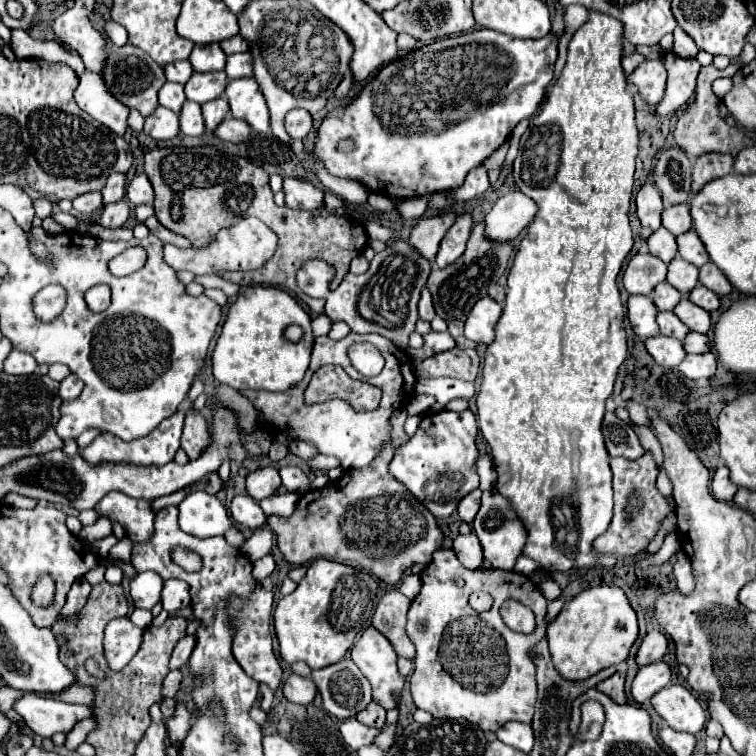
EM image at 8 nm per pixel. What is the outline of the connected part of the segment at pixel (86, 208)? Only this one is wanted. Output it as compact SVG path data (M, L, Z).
M84 193L80 197L76 197L74 201L74 209L78 215L90 215L102 209L102 195L100 193Z

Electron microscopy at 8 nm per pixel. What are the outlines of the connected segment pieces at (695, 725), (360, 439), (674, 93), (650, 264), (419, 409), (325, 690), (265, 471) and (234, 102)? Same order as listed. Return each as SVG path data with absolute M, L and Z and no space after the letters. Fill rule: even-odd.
M670 685L658 691L652 697L652 707L666 719L672 729L692 735L700 733L708 719L708 713L698 695L684 685Z
M348 333L344 339L340 341L332 341L330 337L316 337L314 343L314 351L312 351L312 363L310 369L306 373L306 377L294 385L292 389L288 389L286 393L266 393L266 391L240 391L244 397L250 399L250 403L262 413L262 417L268 421L270 425L270 433L284 433L288 437L292 437L294 441L308 441L314 443L318 453L322 455L332 455L340 461L342 469L352 469L352 467L364 467L370 465L370 461L376 457L376 453L384 447L384 443L390 437L390 415L402 405L404 401L404 375L402 375L402 367L410 367L410 357L406 355L404 349L396 349L396 345L392 345L392 341L388 341L386 337L380 337L378 333L374 335L358 335L358 333ZM356 341L370 341L372 345L376 345L380 349L380 353L386 359L386 367L378 377L364 377L360 373L356 373L350 365L348 359L348 347ZM322 365L340 365L348 377L356 379L356 381L366 381L370 385L376 385L382 389L382 403L376 411L370 413L356 413L352 409L352 405L344 399L332 399L332 401L324 401L324 403L316 403L316 405L306 405L304 403L304 389L312 377L312 373L316 369L320 369Z
M666 53L662 61L668 71L668 83L664 99L656 105L656 113L660 117L680 109L680 105L684 105L692 97L696 87L696 77L700 71L700 63L696 59L682 59L674 53Z
M636 253L624 271L624 287L630 295L650 295L666 279L666 263L650 253Z
M410 397L406 411L408 411L408 415L420 415L420 413L428 411L434 401L436 401L434 397Z
M352 659L312 671L310 679L316 683L324 709L332 717L350 719L372 701L372 685Z
M262 467L262 469L248 473L248 477L246 477L248 495L254 497L256 501L262 501L262 499L274 495L280 489L280 485L282 485L282 479L280 479L280 473L276 467Z
M254 77L230 81L226 85L226 97L230 101L230 109L236 119L246 121L256 133L266 133L270 129L268 107Z

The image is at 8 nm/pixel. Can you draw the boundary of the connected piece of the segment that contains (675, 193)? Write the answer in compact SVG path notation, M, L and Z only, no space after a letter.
M678 147L666 149L654 169L654 183L662 193L664 205L686 203L690 195L692 181L692 163L684 151Z

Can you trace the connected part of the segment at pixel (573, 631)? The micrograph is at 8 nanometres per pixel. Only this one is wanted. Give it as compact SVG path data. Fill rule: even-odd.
M598 585L578 593L548 625L552 663L564 679L580 681L604 667L626 661L638 639L638 617L624 591L616 585ZM584 625L584 627L582 627Z

